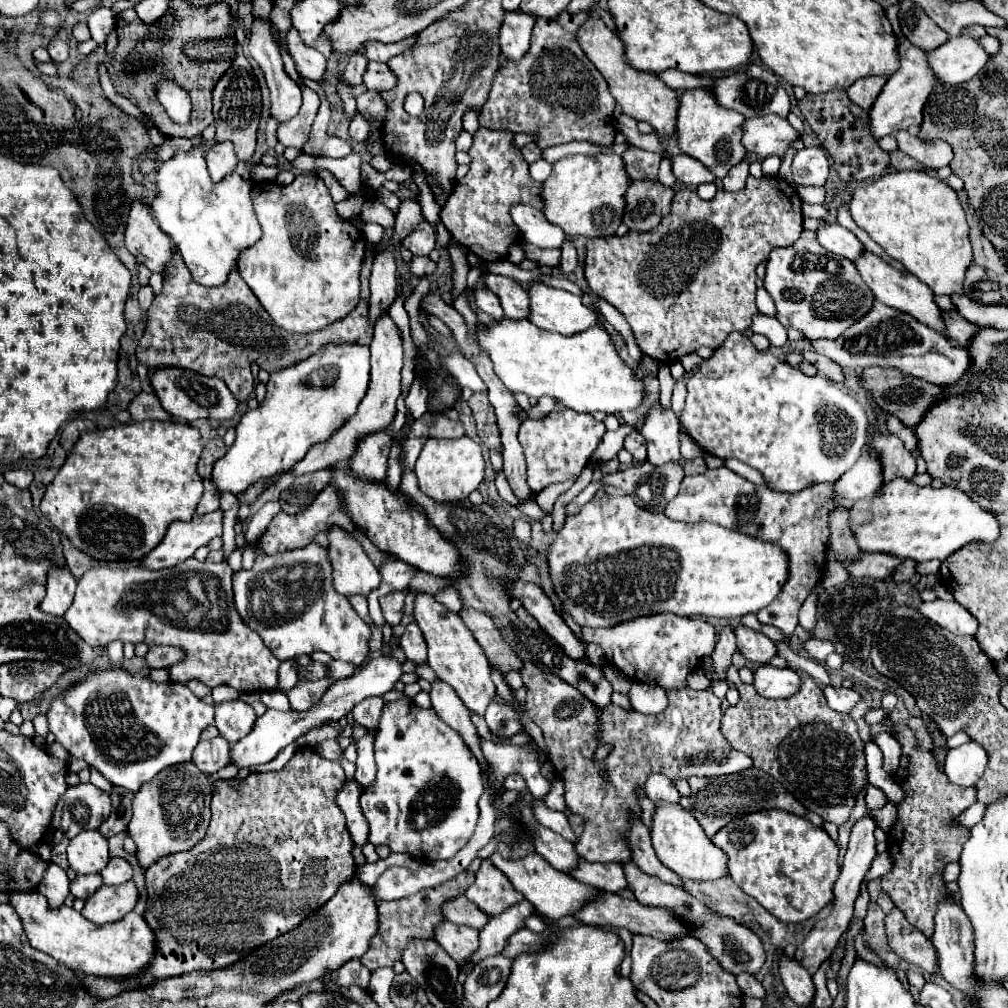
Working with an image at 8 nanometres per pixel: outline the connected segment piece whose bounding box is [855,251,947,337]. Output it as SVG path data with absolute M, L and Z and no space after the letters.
M869 251L863 257L859 257L859 261L855 261L855 265L857 265L863 281L875 293L877 301L881 301L881 303L885 303L893 309L899 309L901 313L911 315L919 323L923 323L923 325L931 327L933 331L939 331L947 337L945 323L943 323L943 311L939 309L939 305L935 303L935 295L931 293L931 289L927 289L927 285L923 281L919 281L915 275L911 275L907 271L901 271L901 269L895 269L895 267L887 265L883 259L879 259L877 255L873 255Z

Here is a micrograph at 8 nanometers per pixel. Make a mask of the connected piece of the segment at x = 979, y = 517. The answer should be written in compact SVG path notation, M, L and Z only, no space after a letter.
M899 477L899 479L893 479L891 483L887 483L883 487L883 493L877 499L857 501L851 507L849 525L857 537L861 551L891 553L891 555L897 555L903 559L913 559L913 561L929 561L929 559L945 561L951 553L959 551L961 547L965 547L969 543L977 543L977 541L991 545L999 539L999 529L1001 529L995 511L981 507L965 491L955 489L955 487L951 489L947 485L941 489L933 489L931 485L919 487L905 477Z

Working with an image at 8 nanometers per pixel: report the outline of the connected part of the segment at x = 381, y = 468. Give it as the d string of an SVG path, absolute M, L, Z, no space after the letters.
M375 433L359 441L359 451L351 459L351 471L357 479L371 483L385 483L389 469L391 437L387 433Z

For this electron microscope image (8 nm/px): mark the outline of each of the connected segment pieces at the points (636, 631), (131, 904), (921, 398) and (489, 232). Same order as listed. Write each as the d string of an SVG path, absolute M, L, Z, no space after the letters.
M657 613L635 617L613 627L581 627L583 639L601 645L609 663L613 663L629 679L659 685L667 693L683 689L687 675L695 671L705 655L711 655L717 643L715 627L701 617L679 617L673 613Z
M133 881L123 885L103 885L85 901L81 913L95 925L117 923L135 909L139 897L139 889Z
M869 367L861 373L861 385L863 389L875 393L875 401L879 401L879 405L883 407L885 413L891 413L895 417L899 417L905 425L919 425L923 421L923 417L927 415L927 411L939 403L945 397L943 387L933 385L929 381L923 381L919 377L907 375L899 369L891 369L891 367Z
M479 127L473 133L473 145L467 151L471 157L469 173L455 183L443 209L441 223L449 229L451 237L475 253L485 263L499 261L507 257L509 247L521 237L517 225L511 219L511 207L529 205L543 211L543 183L537 183L529 175L529 163L525 161L521 149L513 145L515 133L495 131Z

